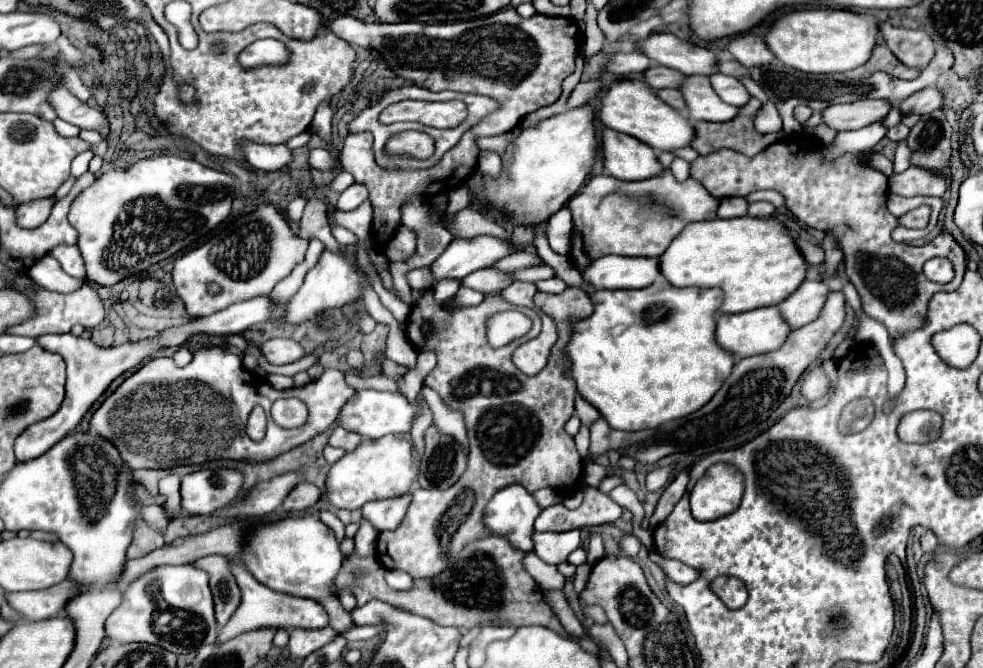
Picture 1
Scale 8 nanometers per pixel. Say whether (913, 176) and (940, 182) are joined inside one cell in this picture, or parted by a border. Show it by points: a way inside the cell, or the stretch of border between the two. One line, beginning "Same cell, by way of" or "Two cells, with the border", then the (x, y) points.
Same cell, by way of (927, 178)

